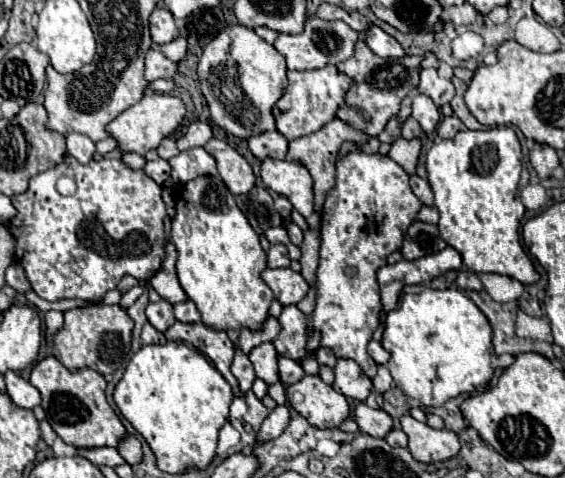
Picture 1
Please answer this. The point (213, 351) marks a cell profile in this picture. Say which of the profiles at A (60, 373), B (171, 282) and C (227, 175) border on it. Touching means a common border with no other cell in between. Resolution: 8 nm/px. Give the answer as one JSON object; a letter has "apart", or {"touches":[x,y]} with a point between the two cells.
{"A":"apart","B":"apart","C":"apart"}

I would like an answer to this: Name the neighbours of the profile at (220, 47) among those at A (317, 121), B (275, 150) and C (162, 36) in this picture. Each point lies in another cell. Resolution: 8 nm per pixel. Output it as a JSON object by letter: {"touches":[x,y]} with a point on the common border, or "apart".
{"A":{"touches":[279,99]},"B":{"touches":[260,133]},"C":"apart"}

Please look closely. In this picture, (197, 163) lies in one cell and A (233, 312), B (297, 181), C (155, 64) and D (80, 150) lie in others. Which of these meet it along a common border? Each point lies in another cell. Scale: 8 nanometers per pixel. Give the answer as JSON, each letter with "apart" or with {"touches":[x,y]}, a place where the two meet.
{"A":{"touches":[196,177]},"B":"apart","C":"apart","D":"apart"}

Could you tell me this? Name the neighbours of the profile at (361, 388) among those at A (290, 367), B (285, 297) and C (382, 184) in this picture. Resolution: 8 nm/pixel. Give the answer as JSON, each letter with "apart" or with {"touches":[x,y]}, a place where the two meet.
{"A":"apart","B":"apart","C":{"touches":[357,365]}}

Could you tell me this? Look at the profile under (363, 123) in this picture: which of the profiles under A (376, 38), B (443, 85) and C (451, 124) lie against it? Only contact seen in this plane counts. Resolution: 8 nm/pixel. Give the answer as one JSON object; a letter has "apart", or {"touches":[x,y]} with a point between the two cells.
{"A":{"touches":[377,54]},"B":{"touches":[418,80]},"C":"apart"}

